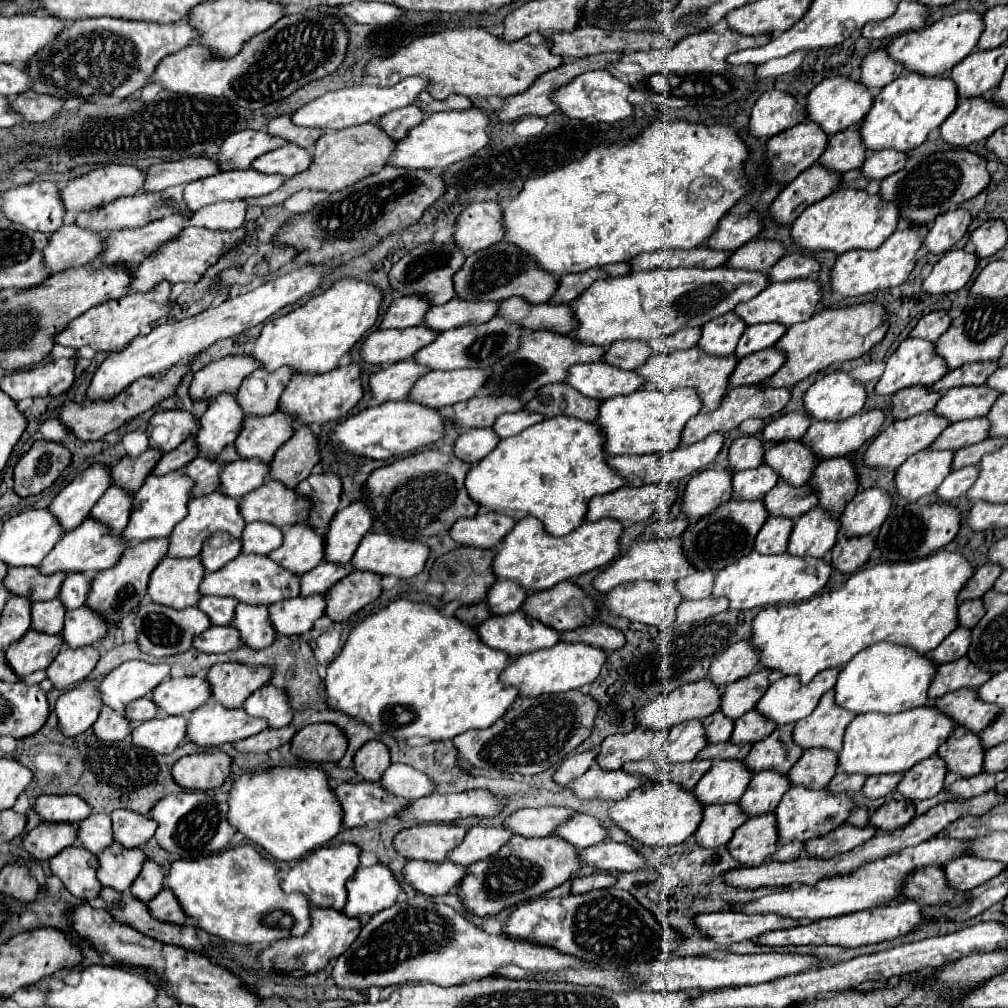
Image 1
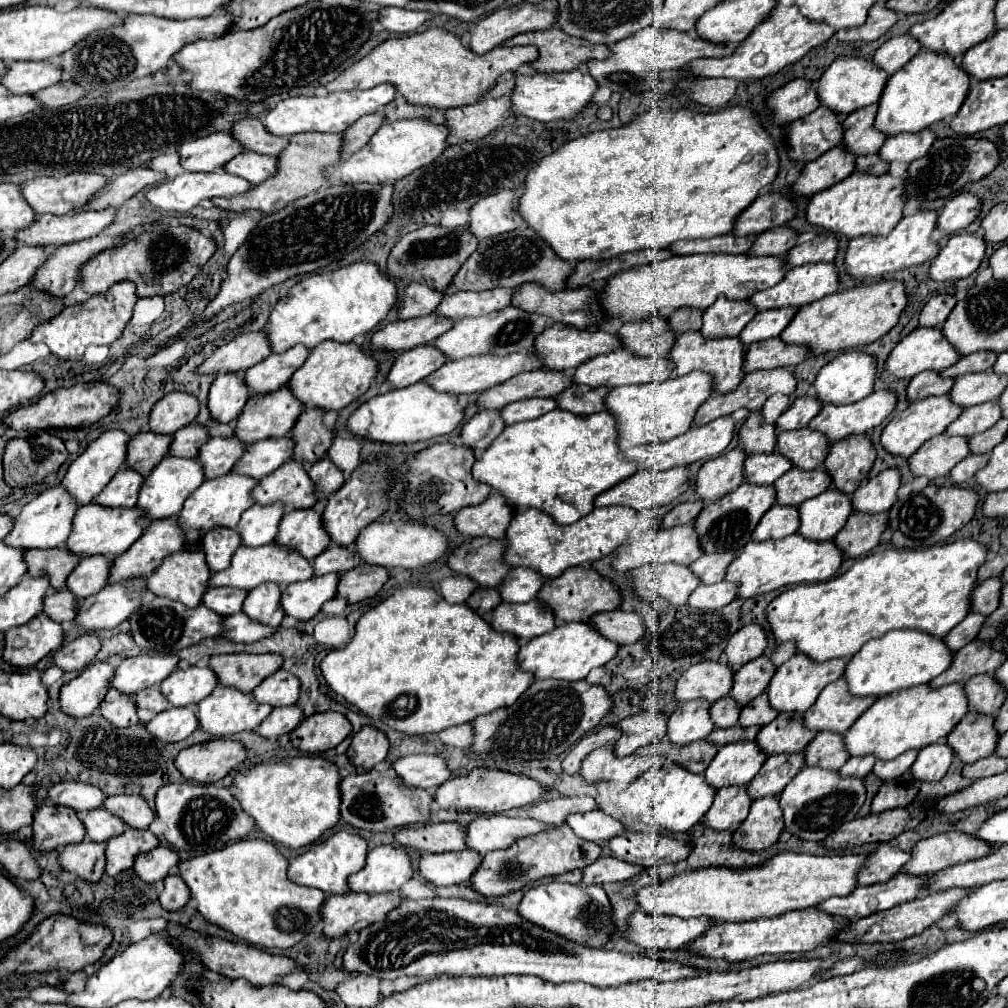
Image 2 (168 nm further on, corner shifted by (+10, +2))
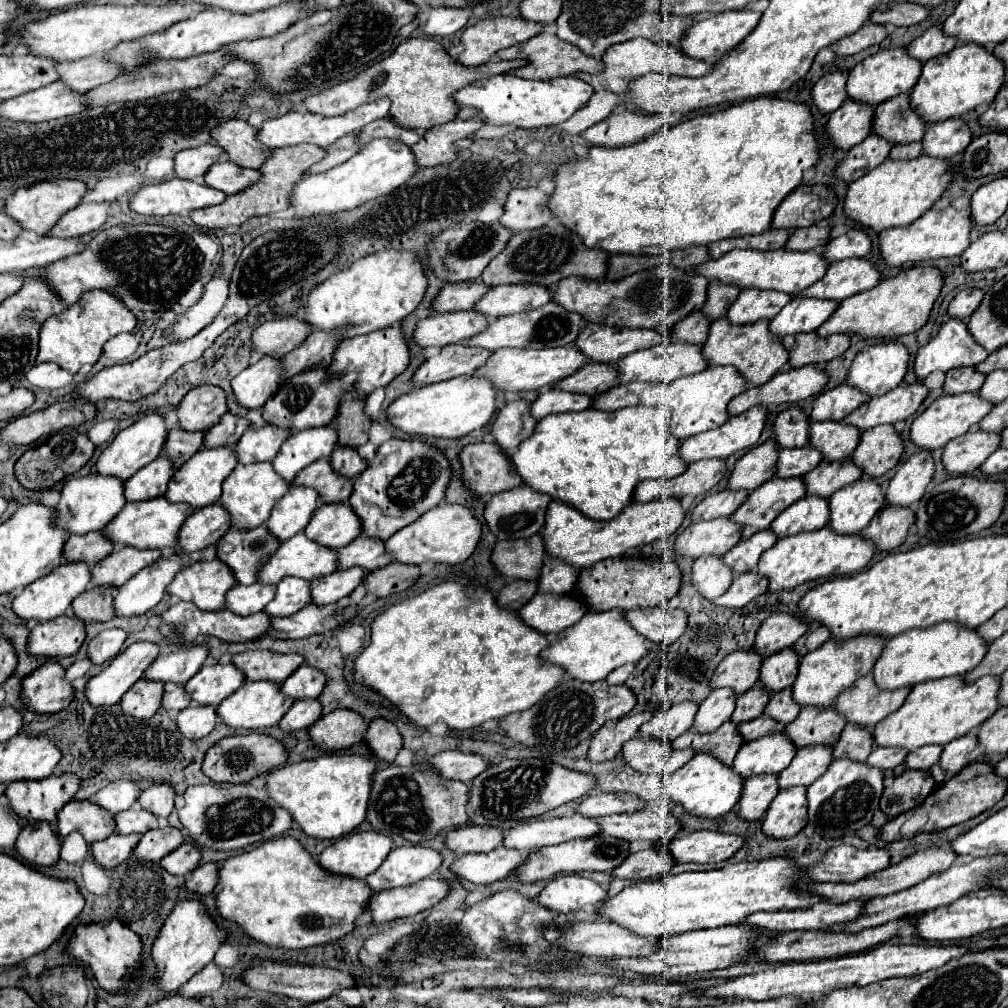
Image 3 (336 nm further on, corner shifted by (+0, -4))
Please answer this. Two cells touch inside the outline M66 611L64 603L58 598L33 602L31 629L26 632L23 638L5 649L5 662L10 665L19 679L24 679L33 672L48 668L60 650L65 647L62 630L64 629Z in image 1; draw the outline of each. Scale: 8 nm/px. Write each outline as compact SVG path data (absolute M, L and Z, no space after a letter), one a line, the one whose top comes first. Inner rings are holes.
M58 598L33 602L31 630L52 635L62 633L66 611L64 603Z
M28 630L23 638L5 649L5 662L10 665L19 679L48 668L60 650L65 647L60 634Z

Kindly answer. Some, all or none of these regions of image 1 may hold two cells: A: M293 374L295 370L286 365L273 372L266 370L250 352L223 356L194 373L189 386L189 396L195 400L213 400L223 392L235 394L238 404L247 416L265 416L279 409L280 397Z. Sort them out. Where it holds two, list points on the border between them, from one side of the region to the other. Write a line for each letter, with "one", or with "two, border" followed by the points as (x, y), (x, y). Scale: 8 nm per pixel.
A: two, border (260, 367), (254, 369), (241, 382), (236, 394)

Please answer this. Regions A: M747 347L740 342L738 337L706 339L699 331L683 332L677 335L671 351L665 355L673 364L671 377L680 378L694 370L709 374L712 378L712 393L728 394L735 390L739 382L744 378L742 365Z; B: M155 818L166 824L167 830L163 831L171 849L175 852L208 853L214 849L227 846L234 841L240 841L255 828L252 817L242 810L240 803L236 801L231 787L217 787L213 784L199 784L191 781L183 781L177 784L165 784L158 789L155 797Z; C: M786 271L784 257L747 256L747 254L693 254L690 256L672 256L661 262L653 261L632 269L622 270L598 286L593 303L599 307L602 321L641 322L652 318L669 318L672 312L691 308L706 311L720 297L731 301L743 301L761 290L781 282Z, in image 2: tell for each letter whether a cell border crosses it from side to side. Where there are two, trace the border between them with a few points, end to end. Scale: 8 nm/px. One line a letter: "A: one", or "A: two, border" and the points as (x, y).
A: one
B: one
C: one

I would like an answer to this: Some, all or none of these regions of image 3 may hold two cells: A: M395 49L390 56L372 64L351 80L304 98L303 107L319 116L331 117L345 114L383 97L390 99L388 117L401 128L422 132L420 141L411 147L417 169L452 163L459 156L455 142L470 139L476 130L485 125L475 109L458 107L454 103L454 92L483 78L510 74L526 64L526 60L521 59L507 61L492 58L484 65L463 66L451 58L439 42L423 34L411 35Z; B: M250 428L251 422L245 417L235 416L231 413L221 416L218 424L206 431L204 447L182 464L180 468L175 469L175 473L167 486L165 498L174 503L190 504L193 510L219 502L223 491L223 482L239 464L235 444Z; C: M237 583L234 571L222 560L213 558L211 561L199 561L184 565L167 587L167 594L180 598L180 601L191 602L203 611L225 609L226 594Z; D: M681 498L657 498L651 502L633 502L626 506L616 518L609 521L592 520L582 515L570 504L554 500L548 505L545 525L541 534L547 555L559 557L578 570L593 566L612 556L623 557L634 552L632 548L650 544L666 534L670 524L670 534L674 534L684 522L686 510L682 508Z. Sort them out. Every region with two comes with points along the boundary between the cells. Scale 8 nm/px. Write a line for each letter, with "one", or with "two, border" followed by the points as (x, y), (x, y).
A: two, border (459, 107), (452, 119), (433, 125), (422, 132)
B: two, border (234, 446), (231, 444), (204, 447)
C: one
D: one

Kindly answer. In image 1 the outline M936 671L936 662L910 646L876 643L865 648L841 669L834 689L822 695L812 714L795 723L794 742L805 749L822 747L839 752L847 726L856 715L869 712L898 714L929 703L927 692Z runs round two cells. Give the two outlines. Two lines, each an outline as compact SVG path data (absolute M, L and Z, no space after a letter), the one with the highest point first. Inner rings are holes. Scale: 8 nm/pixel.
M876 643L858 652L841 669L834 686L838 706L865 715L869 712L898 714L929 703L928 690L936 677L937 664L915 648L902 644Z
M831 689L822 695L818 707L810 716L795 723L794 742L805 749L822 747L839 752L847 726L854 717L854 712L838 706L835 691Z

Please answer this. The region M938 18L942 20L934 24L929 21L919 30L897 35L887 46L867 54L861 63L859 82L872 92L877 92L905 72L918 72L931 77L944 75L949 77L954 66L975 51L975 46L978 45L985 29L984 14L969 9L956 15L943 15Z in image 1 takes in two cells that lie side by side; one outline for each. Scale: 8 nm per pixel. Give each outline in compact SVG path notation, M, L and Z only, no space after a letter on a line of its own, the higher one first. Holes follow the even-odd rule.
M969 9L956 15L943 15L938 17L938 22L929 21L919 30L897 35L887 44L887 51L891 58L902 63L906 72L918 72L923 76L950 76L956 64L967 58L975 46L978 45L980 37L983 36L984 14Z
M884 46L871 51L863 59L859 82L862 82L872 92L877 92L905 72L904 65L891 58L887 47Z

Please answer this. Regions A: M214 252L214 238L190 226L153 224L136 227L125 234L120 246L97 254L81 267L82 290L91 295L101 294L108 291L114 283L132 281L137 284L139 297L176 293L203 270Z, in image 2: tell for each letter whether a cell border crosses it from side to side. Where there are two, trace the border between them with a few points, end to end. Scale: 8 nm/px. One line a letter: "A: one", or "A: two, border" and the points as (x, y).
A: one

